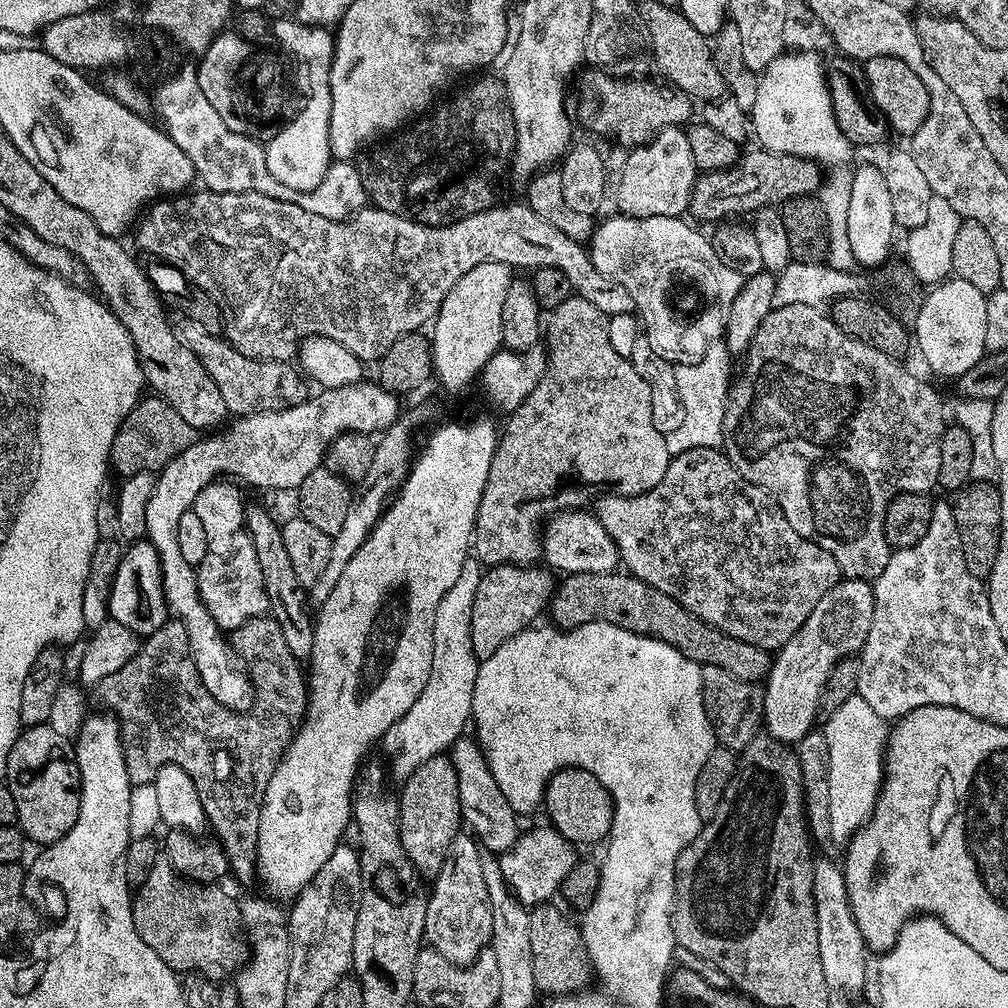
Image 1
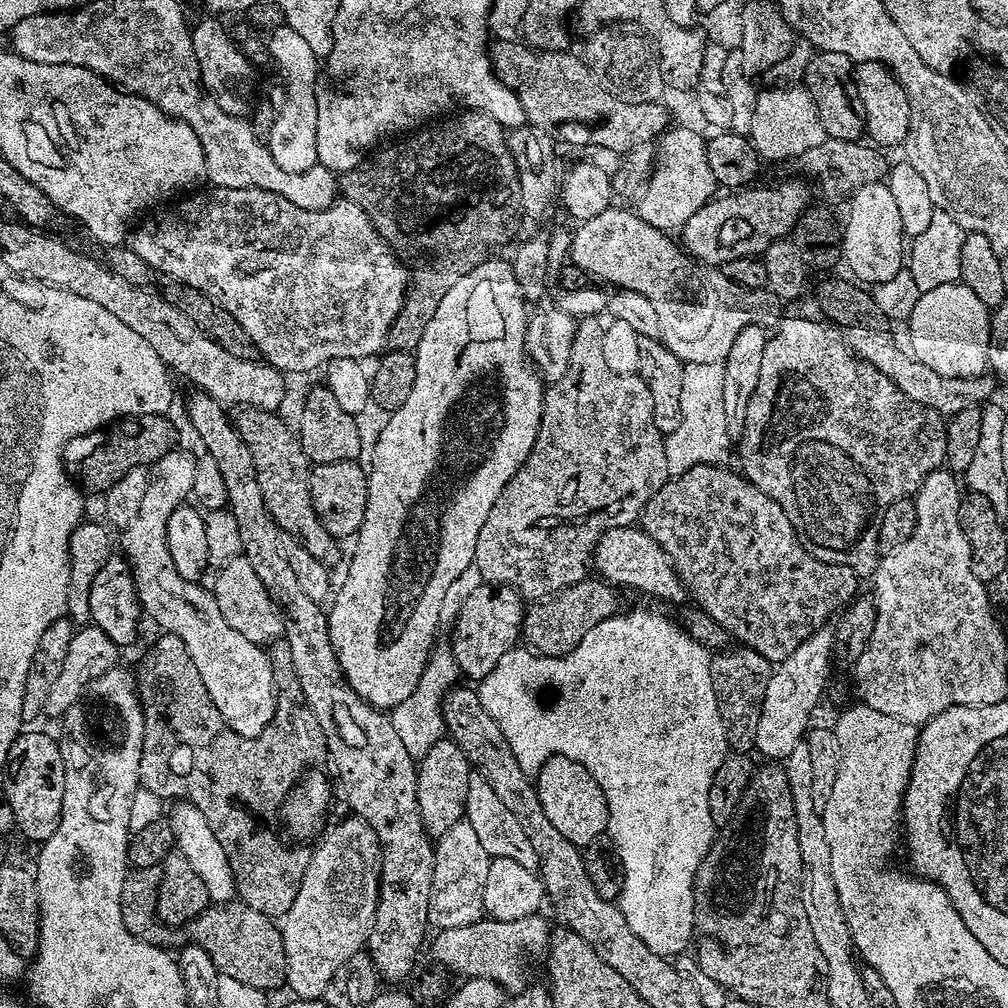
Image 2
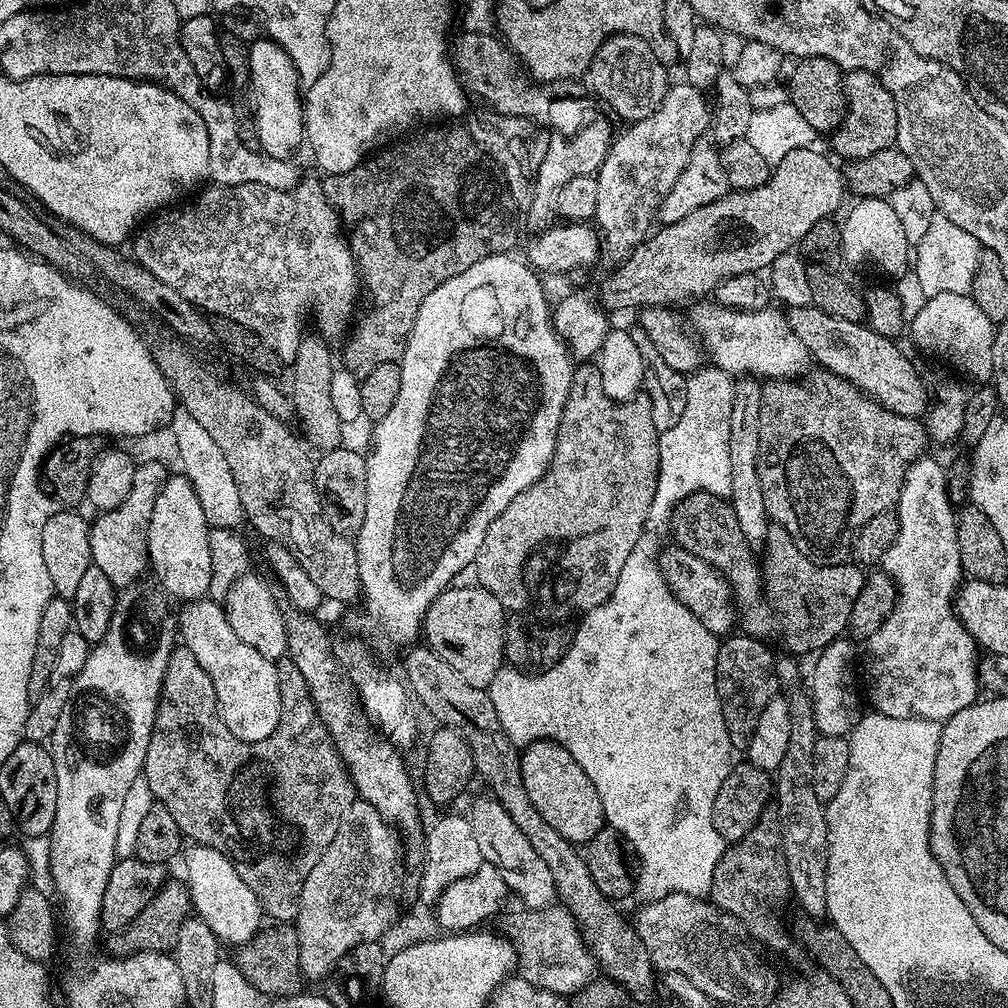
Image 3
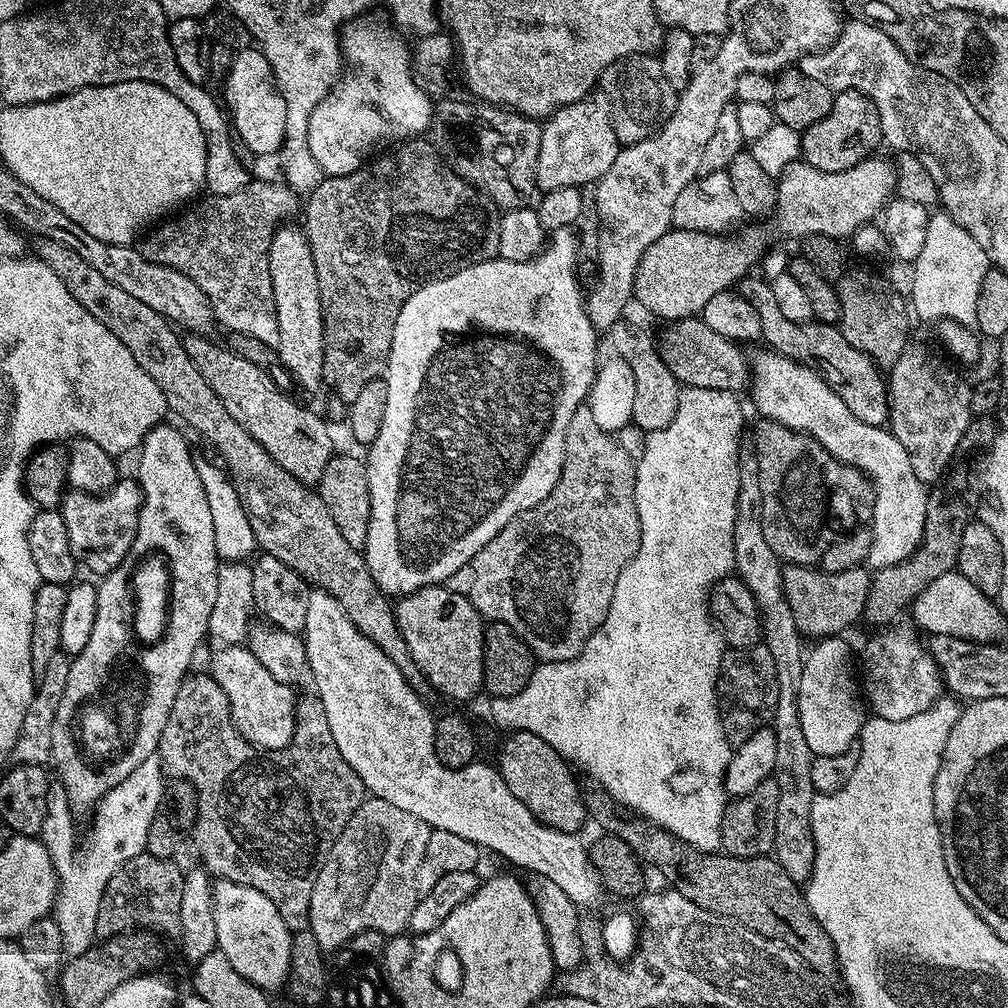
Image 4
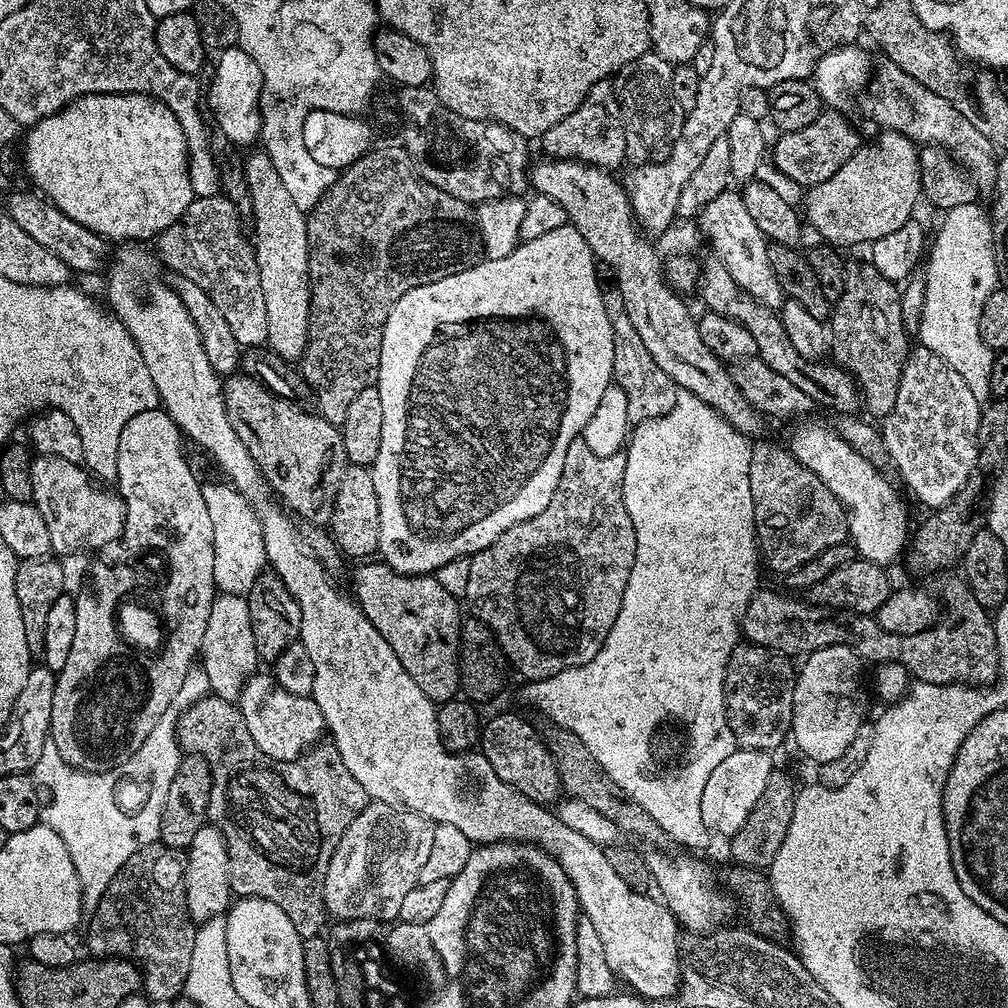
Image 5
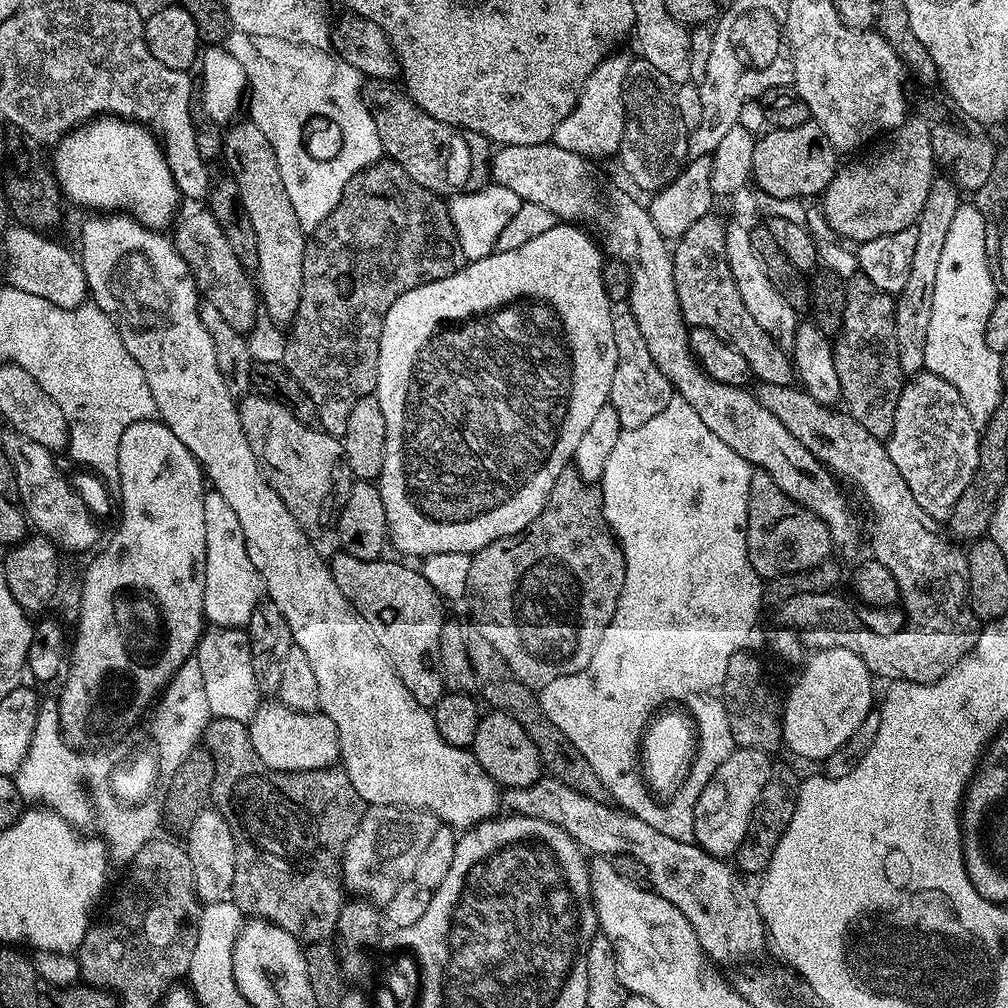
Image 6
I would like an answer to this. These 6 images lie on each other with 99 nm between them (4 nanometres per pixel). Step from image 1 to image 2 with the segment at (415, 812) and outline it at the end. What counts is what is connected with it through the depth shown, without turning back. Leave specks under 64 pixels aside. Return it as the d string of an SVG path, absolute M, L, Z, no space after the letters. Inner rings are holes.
M445 738L434 742L430 750L418 761L416 785L418 786L418 810L424 831L429 837L439 838L450 830L458 821L465 819L464 803L466 790L470 786L470 778L474 769L468 763L468 756L451 739Z

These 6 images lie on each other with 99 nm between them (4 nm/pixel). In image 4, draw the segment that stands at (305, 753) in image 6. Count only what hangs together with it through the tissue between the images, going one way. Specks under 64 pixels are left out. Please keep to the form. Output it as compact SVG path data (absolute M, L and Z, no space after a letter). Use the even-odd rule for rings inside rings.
M224 646L219 650L221 652L212 660L210 674L218 682L218 686L222 686L230 702L232 720L236 723L236 729L241 736L245 736L251 744L256 745L257 749L273 752L279 748L285 748L292 741L292 735L296 729L298 696L297 693L292 693L295 692L293 685L278 682L278 678L274 678L274 674L270 674L270 670L266 670L266 666L262 666L262 662L258 662L258 658L254 658L254 654L246 646Z

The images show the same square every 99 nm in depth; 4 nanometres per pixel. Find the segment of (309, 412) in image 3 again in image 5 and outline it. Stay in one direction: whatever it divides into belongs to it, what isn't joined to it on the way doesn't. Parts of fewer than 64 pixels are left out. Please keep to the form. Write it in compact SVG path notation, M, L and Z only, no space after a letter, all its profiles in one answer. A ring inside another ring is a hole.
M257 150L246 156L244 177L252 200L250 215L256 223L254 251L262 282L262 298L266 298L266 344L284 360L296 362L303 356L304 347L308 344L308 323L312 313L312 283L308 277L308 217L286 191L267 152Z

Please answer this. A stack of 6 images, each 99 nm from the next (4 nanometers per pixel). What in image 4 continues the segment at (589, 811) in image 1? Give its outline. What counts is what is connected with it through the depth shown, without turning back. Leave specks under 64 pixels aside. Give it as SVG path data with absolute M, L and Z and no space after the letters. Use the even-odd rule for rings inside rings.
M509 731L505 736L508 737L500 748L498 767L506 786L510 786L510 794L514 794L514 798L518 798L518 802L522 802L522 806L526 806L526 810L530 810L530 814L537 816L544 824L563 832L579 833L581 831L579 828L583 826L584 820L586 824L589 815L588 808L584 805L584 792L576 781L577 773L570 767L569 761L560 756L558 750L550 746L550 742L538 738L538 734Z

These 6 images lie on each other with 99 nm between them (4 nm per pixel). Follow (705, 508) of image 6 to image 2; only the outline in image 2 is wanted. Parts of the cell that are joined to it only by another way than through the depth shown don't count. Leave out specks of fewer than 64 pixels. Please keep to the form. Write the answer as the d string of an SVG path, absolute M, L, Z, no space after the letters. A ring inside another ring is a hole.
M685 364L682 374L682 422L678 422L678 430L667 433L664 441L669 469L682 473L695 464L723 465L727 461L724 459L734 440L728 430L726 406L722 402L723 385L723 364ZM636 608L633 612L624 610L617 615L606 618L602 622L596 623L586 634L579 637L575 641L575 644L576 648L572 649L571 647L561 656L544 656L540 653L535 653L524 646L517 646L510 649L506 654L502 654L502 658L498 658L498 666L494 666L494 670L490 670L490 674L486 674L486 678L479 681L478 691L480 694L480 701L482 702L482 706L486 706L486 714L490 714L490 718L494 718L494 722L498 722L502 734L506 738L507 744L510 746L511 753L514 754L514 758L518 760L518 764L524 773L529 776L534 776L550 757L562 756L570 758L571 761L576 761L579 765L584 766L586 770L590 771L590 776L594 778L594 782L598 782L598 786L602 786L602 794L608 803L609 829L611 829L613 833L616 831L620 836L624 836L628 832L628 844L617 843L615 845L616 858L620 861L624 878L624 884L620 888L620 895L618 897L619 910L626 918L626 926L630 926L630 930L632 930L634 934L646 944L650 951L665 958L676 958L676 955L687 946L688 939L690 939L691 936L694 936L694 929L696 927L696 915L694 914L694 906L696 905L696 871L698 870L698 866L702 866L702 858L706 858L706 854L710 850L712 841L715 840L718 835L718 826L712 820L712 815L710 814L710 786L714 782L714 774L718 774L718 766L722 766L722 762L727 758L730 751L728 743L726 742L726 730L722 726L722 714L718 710L718 698L714 694L714 682L710 678L710 662L712 661L713 653L709 651L709 649L703 648L703 646L701 646L694 638L690 638L690 634L685 632L683 627L681 627L677 621L675 624L670 617L663 616L660 612L647 612L644 608Z

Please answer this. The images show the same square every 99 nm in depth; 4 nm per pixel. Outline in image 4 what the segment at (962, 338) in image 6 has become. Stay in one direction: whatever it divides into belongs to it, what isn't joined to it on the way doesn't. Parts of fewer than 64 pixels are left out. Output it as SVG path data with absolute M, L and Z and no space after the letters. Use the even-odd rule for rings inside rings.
M943 210L933 211L928 218L922 254L918 254L911 265L911 309L924 320L940 322L947 318L952 322L975 321L978 290L989 267L986 250L982 250L982 246L978 246L978 242L974 242L974 238L970 238L970 234L958 222L954 222L951 214Z

